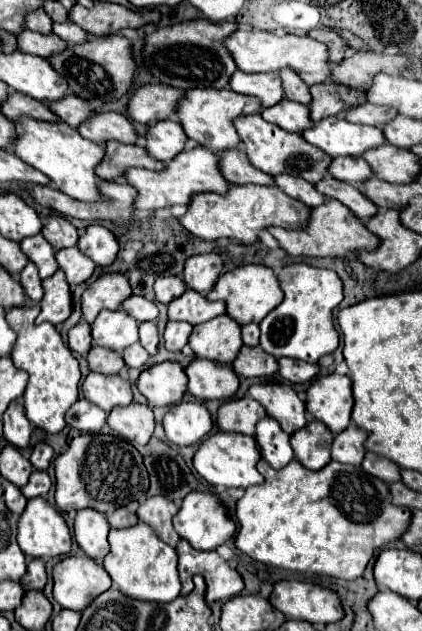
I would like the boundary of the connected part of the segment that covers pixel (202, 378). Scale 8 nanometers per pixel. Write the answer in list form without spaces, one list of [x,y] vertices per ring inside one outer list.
[[[195,359],[185,369],[189,377],[187,391],[205,401],[205,399],[231,399],[239,389],[239,377],[233,373],[231,365],[221,365],[209,359]]]

